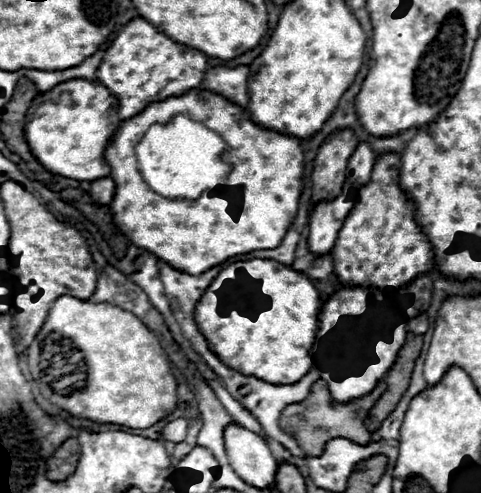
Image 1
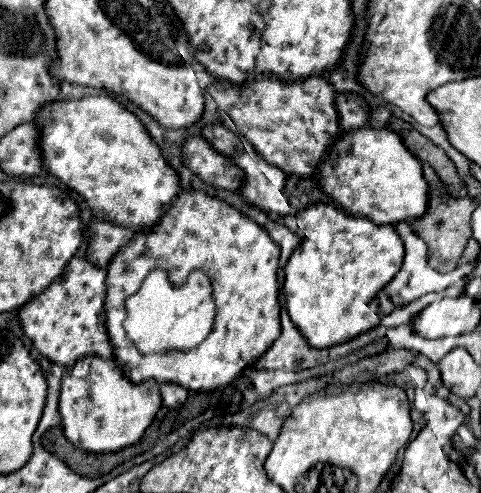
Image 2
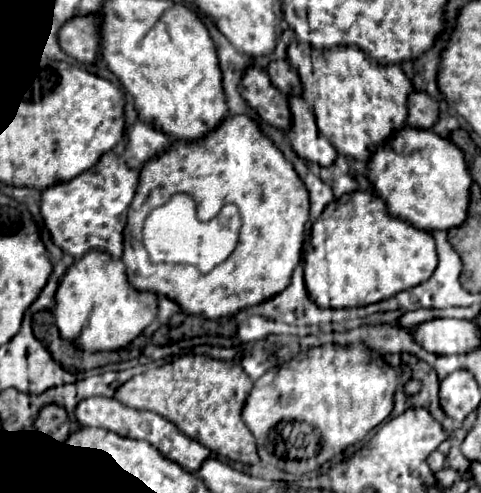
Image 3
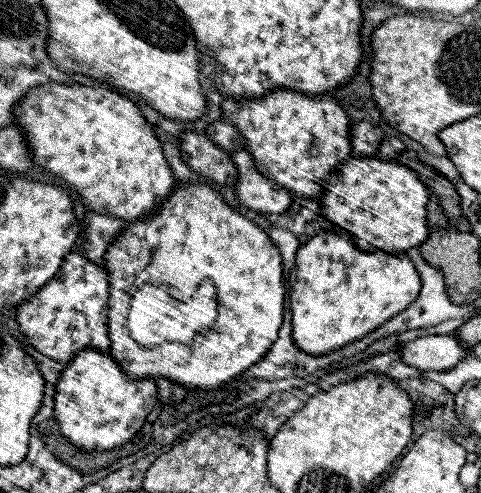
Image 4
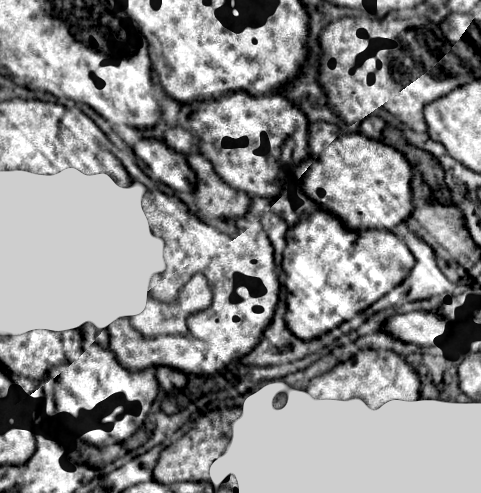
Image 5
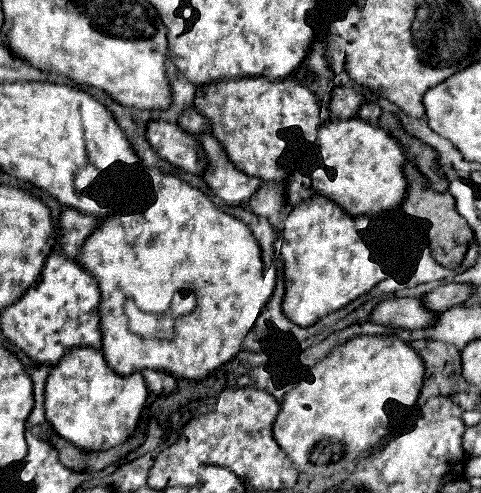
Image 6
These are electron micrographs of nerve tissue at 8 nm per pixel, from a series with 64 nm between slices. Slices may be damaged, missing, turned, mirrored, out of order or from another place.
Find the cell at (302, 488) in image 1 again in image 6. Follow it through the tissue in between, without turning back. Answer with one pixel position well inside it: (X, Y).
(447, 296)

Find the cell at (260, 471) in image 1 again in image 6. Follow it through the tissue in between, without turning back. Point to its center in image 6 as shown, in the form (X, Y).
(405, 314)

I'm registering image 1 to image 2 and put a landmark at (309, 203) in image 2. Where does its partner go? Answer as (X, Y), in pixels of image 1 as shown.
(313, 278)

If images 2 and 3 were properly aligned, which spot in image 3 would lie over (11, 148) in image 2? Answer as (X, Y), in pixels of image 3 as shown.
(81, 33)

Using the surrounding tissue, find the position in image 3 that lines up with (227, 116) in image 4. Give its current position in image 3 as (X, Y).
(289, 54)

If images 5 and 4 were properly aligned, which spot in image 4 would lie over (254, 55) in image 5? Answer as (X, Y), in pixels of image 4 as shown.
(297, 50)

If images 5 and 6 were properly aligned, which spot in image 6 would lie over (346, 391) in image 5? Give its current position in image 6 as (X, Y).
(345, 378)

